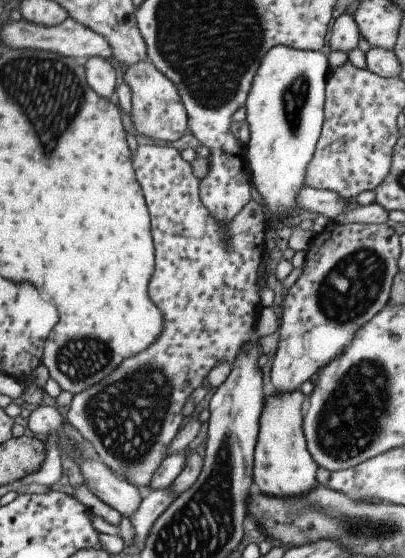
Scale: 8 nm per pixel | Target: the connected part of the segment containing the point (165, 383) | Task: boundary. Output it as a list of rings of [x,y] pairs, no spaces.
[[[157,144],[139,145],[135,154],[131,156],[132,167],[134,170],[135,180],[141,187],[144,203],[146,204],[148,215],[150,218],[150,233],[152,236],[152,243],[155,254],[155,266],[153,266],[153,274],[147,286],[147,294],[151,296],[151,300],[155,302],[155,306],[161,310],[162,313],[162,331],[157,335],[153,343],[149,344],[145,350],[135,353],[133,356],[127,357],[122,363],[119,363],[109,375],[102,378],[94,385],[87,387],[81,392],[75,393],[70,401],[69,410],[67,410],[67,421],[81,436],[90,442],[93,450],[98,454],[100,460],[107,465],[110,470],[129,484],[138,488],[139,491],[145,492],[152,474],[155,472],[159,463],[167,456],[166,448],[170,445],[172,438],[180,429],[183,416],[181,415],[181,408],[187,402],[189,394],[195,390],[200,384],[201,380],[208,375],[208,372],[216,367],[217,364],[223,362],[232,366],[232,362],[240,354],[244,345],[250,340],[254,334],[254,326],[257,323],[257,318],[263,309],[259,302],[259,294],[257,293],[257,286],[266,286],[265,279],[259,278],[259,264],[261,258],[266,250],[264,244],[264,230],[266,228],[264,209],[258,203],[251,200],[245,203],[245,206],[233,217],[231,223],[226,227],[229,231],[230,240],[227,248],[223,248],[222,229],[215,219],[207,212],[207,209],[201,204],[198,197],[198,181],[193,176],[190,164],[183,160],[179,155],[179,151],[169,146],[157,146]]]

